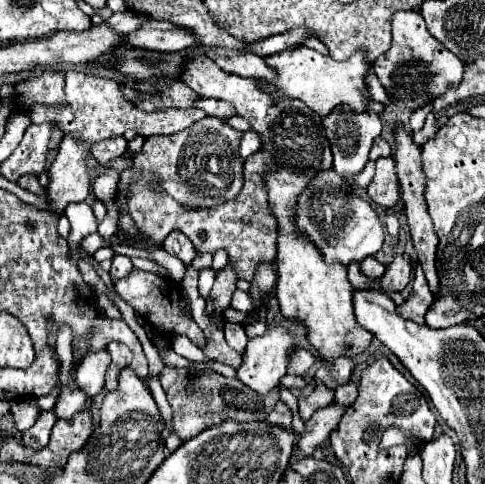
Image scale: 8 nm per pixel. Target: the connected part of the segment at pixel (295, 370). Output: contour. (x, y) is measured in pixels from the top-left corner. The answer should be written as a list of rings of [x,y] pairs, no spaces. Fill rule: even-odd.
[[[296,349],[292,359],[290,359],[290,365],[288,365],[288,373],[292,375],[304,375],[312,365],[314,365],[314,355],[308,351],[308,349]]]

